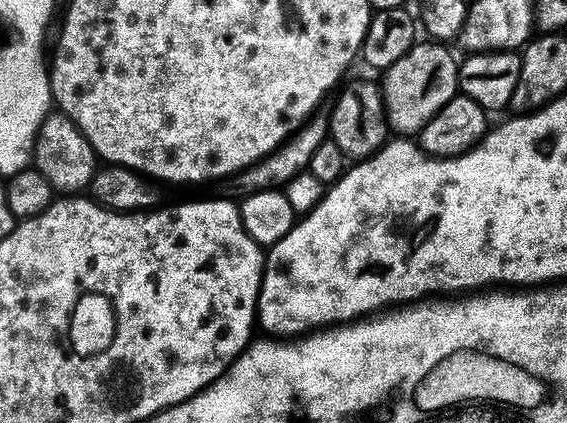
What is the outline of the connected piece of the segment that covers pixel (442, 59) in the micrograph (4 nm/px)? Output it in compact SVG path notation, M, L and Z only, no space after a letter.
M417 42L413 44L411 50L402 58L398 58L398 62L394 62L383 73L382 91L384 93L384 115L388 117L388 126L393 133L396 134L416 134L424 127L424 123L438 110L442 110L442 106L446 106L446 102L450 102L453 96L458 92L458 60L455 60L450 53L447 52L445 45L440 42Z

